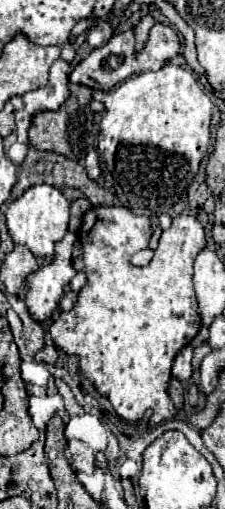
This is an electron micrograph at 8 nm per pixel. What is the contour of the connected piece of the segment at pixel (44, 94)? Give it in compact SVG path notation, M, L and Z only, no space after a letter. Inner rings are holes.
M60 58L50 68L48 84L44 88L26 92L22 96L24 108L16 112L16 132L20 142L28 142L28 126L34 114L46 112L46 110L58 110L68 100L70 96L68 76L70 76L70 66Z

